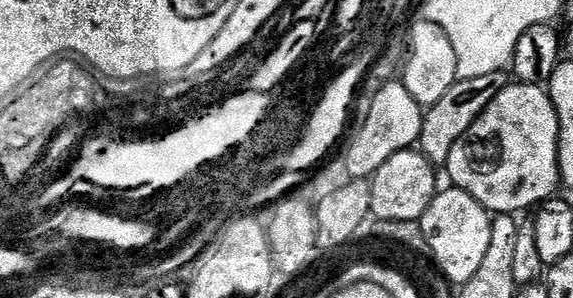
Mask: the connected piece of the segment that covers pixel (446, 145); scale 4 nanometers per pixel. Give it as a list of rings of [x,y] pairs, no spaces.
[[[505,70],[491,72],[491,76],[475,76],[475,80],[458,78],[453,87],[440,98],[439,104],[424,111],[419,149],[434,168],[444,167],[448,163],[451,148],[459,144],[459,136],[463,136],[463,132],[467,132],[467,128],[479,120],[487,104],[491,104],[491,100],[495,100],[495,96],[499,96],[502,88],[510,85],[510,82],[510,75]]]

